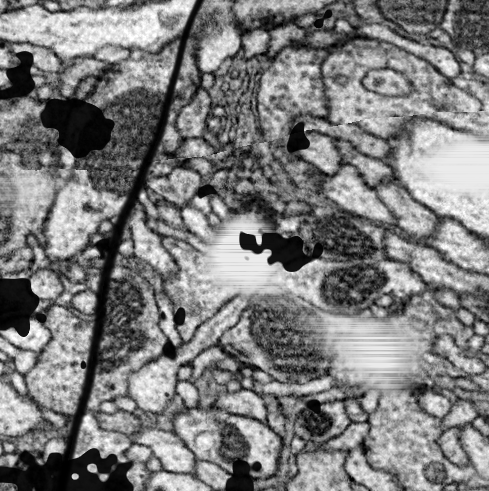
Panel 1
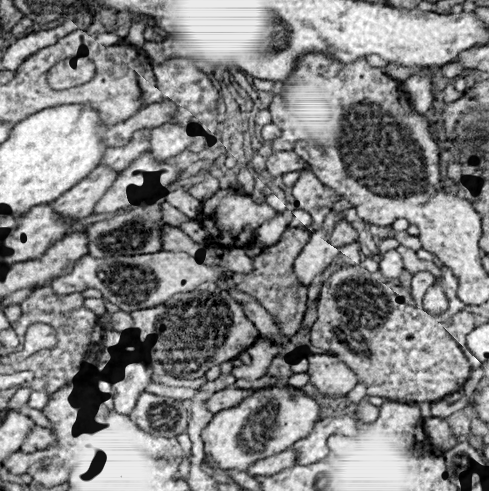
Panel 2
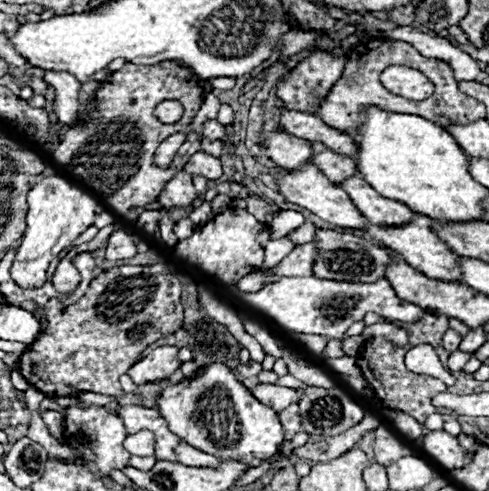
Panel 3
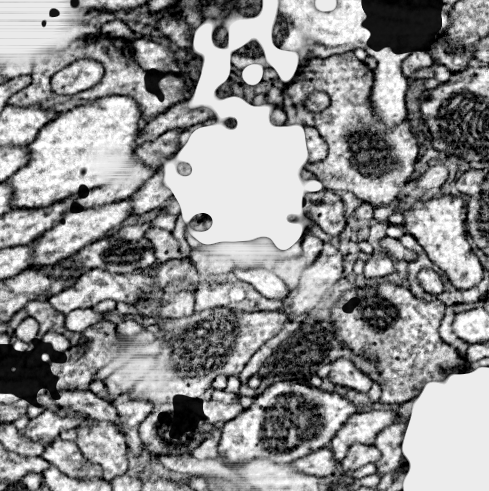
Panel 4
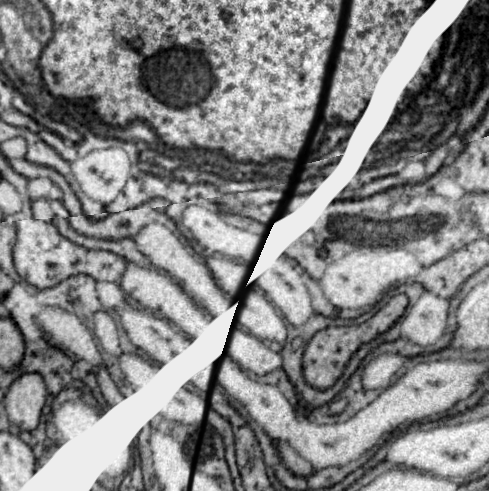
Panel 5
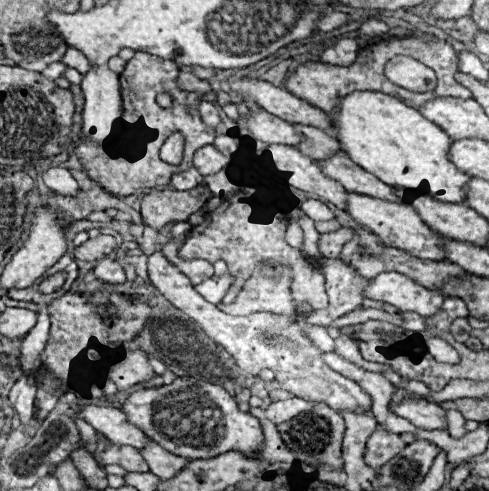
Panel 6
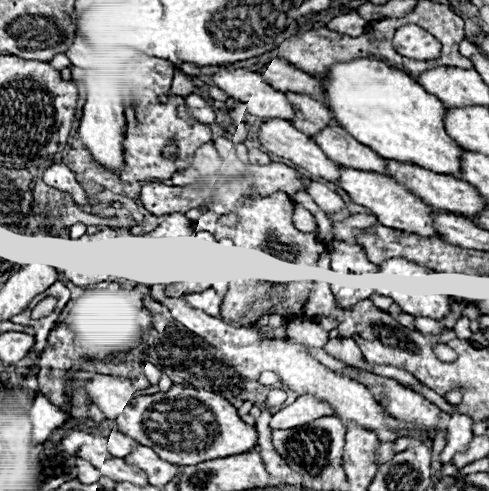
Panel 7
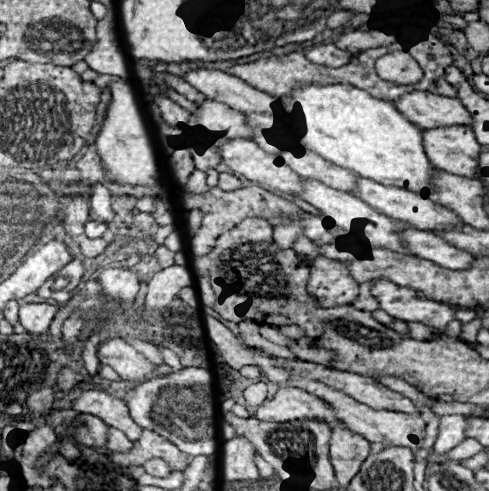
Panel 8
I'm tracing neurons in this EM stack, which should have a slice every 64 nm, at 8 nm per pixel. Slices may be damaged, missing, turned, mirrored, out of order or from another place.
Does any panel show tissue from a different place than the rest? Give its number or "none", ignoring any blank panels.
5

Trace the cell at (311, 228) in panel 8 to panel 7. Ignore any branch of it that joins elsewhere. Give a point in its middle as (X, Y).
(326, 200)

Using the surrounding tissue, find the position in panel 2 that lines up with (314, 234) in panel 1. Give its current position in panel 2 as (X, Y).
(164, 228)

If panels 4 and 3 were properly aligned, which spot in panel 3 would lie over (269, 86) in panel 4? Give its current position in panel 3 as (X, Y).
(213, 93)

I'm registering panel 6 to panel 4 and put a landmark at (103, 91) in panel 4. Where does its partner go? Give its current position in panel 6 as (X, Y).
(385, 91)

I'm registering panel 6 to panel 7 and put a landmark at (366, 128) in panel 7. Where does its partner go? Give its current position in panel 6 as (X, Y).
(360, 151)

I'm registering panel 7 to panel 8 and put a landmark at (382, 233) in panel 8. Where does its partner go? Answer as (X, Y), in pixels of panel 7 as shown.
(398, 212)

